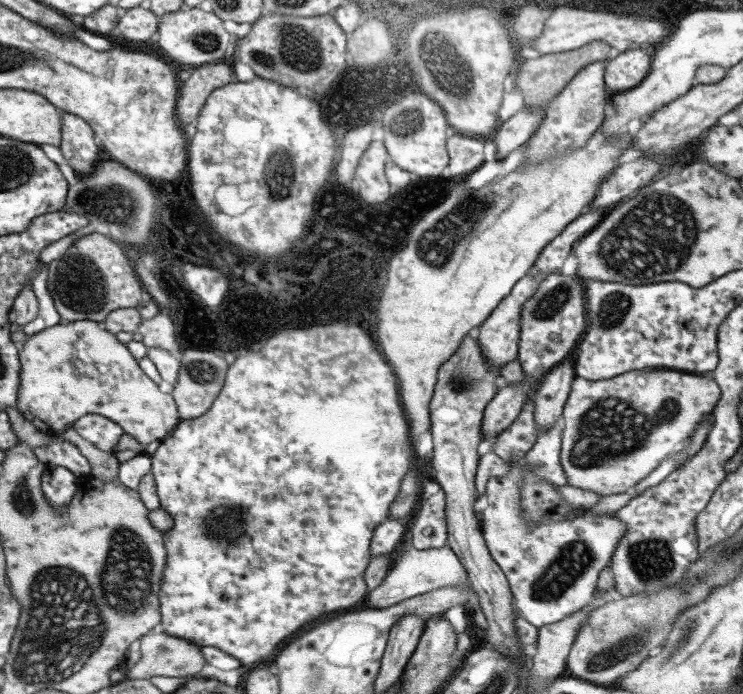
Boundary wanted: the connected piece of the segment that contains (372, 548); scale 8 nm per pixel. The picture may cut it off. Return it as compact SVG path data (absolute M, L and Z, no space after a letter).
M385 518L374 529L370 538L368 546L369 554L371 556L381 556L382 554L394 554L395 546L408 530L409 521L393 520L392 518Z

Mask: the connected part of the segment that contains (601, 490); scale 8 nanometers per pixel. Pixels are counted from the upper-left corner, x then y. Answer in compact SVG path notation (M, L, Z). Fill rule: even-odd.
M672 369L633 370L601 381L574 377L562 406L560 421L561 470L569 486L599 495L626 492L644 479L670 455L677 453L692 436L704 415L709 415L719 399L719 388L710 374L693 374Z

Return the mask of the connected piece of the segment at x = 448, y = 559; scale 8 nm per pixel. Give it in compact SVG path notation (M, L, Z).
M409 547L394 555L393 563L383 582L377 588L367 592L365 604L369 608L387 608L396 602L427 593L430 590L444 586L456 586L456 584L468 584L468 576L451 549L435 547L417 550Z

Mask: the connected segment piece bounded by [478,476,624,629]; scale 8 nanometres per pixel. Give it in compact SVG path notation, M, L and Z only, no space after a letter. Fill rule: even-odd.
M509 476L489 478L485 485L487 506L478 514L484 545L505 575L512 594L512 605L519 615L535 629L539 629L587 607L594 597L599 571L609 564L612 550L617 546L618 540L621 540L624 524L612 516L612 513L594 515L588 511L572 520L545 519L536 525L526 525L522 517L518 488Z

